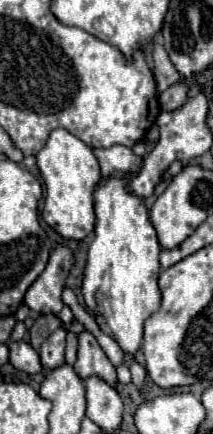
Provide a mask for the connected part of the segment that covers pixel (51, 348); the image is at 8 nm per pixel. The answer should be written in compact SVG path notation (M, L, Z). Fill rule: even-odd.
M58 328L44 340L40 348L40 360L42 360L44 370L52 370L64 364L64 340L66 340L64 328Z

